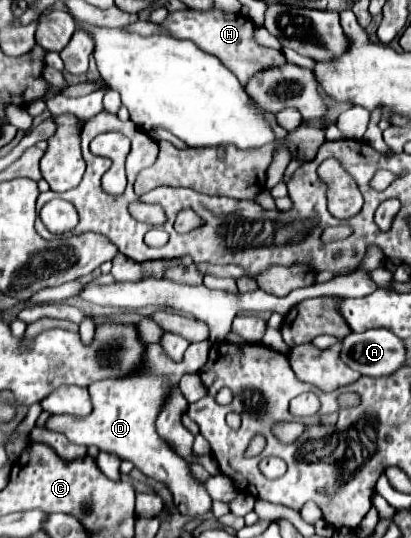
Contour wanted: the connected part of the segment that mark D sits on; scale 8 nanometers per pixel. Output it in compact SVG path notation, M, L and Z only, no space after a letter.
M195 342L187 348L185 358L181 362L173 362L159 344L147 344L143 352L143 366L131 376L119 378L119 380L97 380L89 386L91 400L93 400L93 412L89 416L53 416L47 422L49 430L63 432L69 442L73 444L85 444L85 446L97 446L99 450L107 450L117 454L123 460L131 460L135 468L139 468L147 478L159 480L167 486L167 490L173 496L173 504L177 510L185 516L201 516L211 510L211 496L207 494L203 482L193 478L193 472L189 464L183 458L177 458L175 452L159 438L155 432L155 420L159 416L159 410L169 398L169 392L179 384L179 378L183 374L195 374L199 372L199 366L207 362L211 342Z

